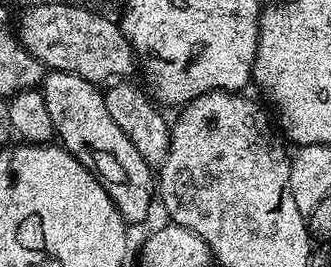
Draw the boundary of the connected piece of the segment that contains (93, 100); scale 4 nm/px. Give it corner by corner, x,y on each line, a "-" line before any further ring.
51,71
41,82
41,92
58,144
99,178
101,187
105,187
109,199
113,199
124,222
145,220
151,213
151,200
154,202
157,197
157,177
153,166
141,159
141,151
129,143
129,135
125,135
125,131
121,131
109,116
104,90
96,82
81,79
81,75

